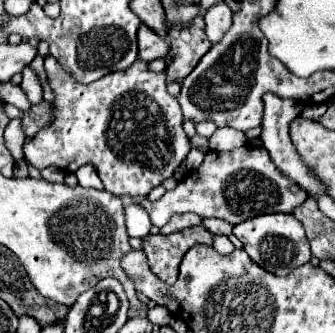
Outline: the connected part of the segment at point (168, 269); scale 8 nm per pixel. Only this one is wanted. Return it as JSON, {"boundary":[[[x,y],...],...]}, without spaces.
{"boundary":[[[188,227],[170,235],[148,235],[144,237],[142,251],[148,257],[150,269],[168,285],[172,285],[178,279],[178,265],[184,257],[184,253],[198,243],[212,245],[214,235],[208,233],[206,227]]]}

